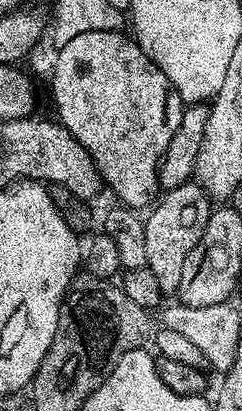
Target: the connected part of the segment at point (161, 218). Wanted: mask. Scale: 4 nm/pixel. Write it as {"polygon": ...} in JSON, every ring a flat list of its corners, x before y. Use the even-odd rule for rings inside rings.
{"polygon":[[192,180,167,191,163,197,147,211,148,218,146,214,143,223,146,232,146,269,154,272,154,280,158,280,161,295,168,296,168,294,175,295,179,291,186,256,190,256,198,240,202,240,206,220,212,215,214,206,209,194]]}

